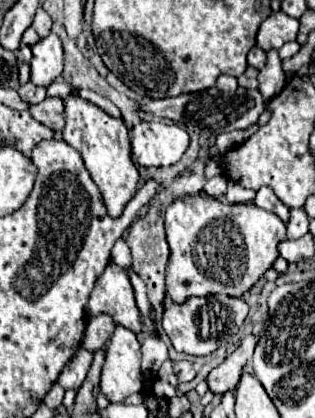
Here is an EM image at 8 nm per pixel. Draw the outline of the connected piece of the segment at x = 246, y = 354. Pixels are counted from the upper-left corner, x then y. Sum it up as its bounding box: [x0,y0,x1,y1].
[207,334,257,394]

